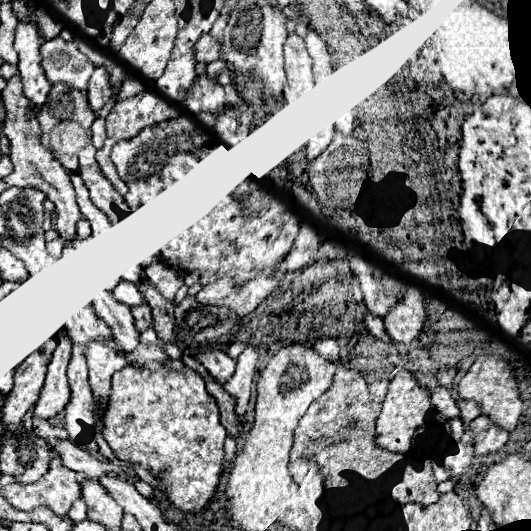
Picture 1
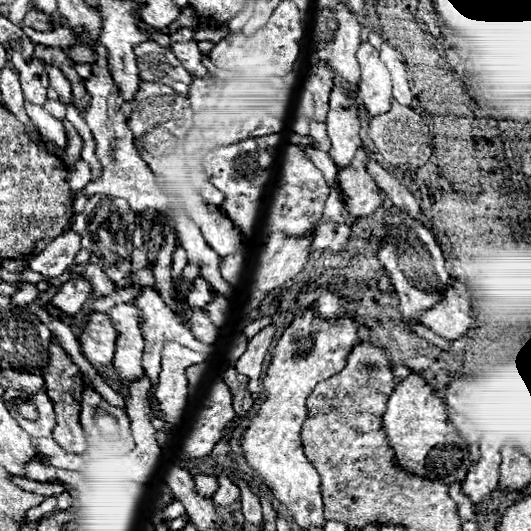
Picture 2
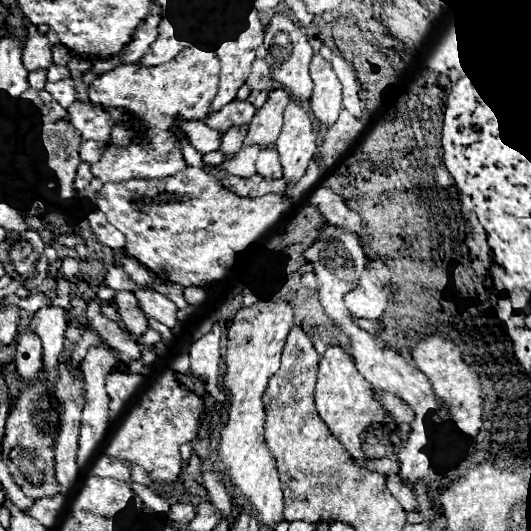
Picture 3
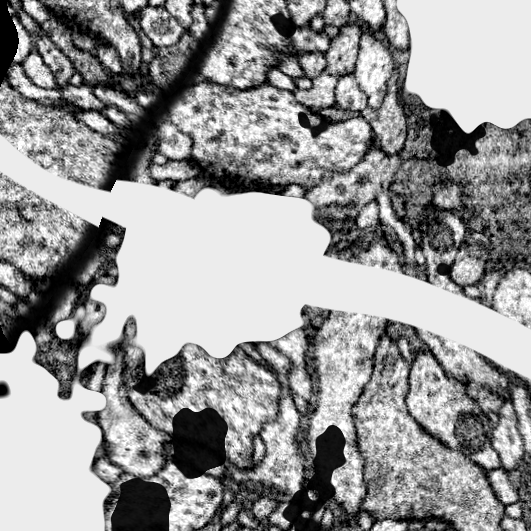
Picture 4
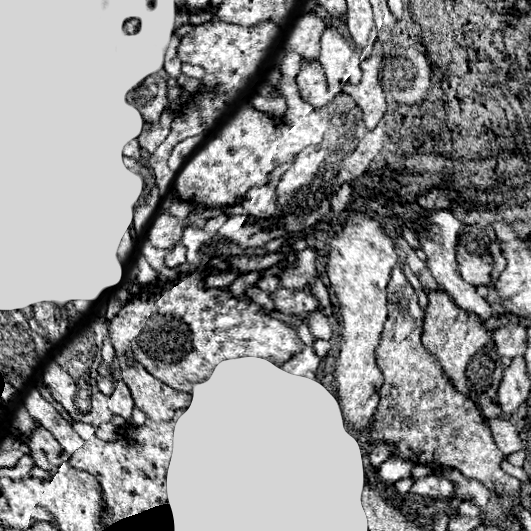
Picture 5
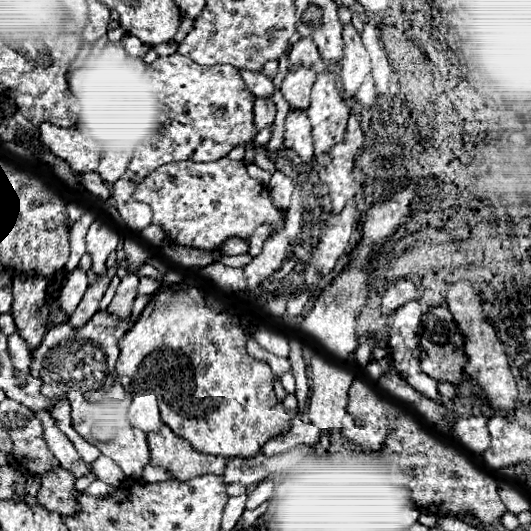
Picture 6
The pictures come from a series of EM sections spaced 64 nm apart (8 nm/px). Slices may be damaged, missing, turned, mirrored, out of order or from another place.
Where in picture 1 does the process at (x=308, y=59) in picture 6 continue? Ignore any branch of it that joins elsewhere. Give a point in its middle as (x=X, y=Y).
(x=208, y=50)

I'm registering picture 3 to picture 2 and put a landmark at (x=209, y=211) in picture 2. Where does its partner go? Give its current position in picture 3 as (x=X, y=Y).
(x=112, y=244)

